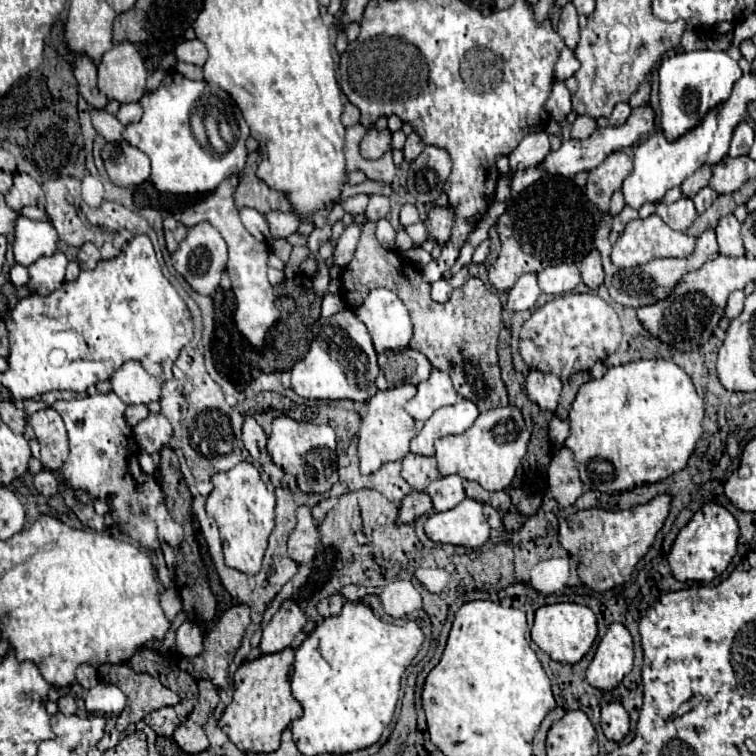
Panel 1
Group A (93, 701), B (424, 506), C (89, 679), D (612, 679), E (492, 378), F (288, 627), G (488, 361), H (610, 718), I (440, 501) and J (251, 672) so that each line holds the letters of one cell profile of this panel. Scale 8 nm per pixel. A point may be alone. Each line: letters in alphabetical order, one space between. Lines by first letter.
A
B
C
D
E G
F
H
I
J

